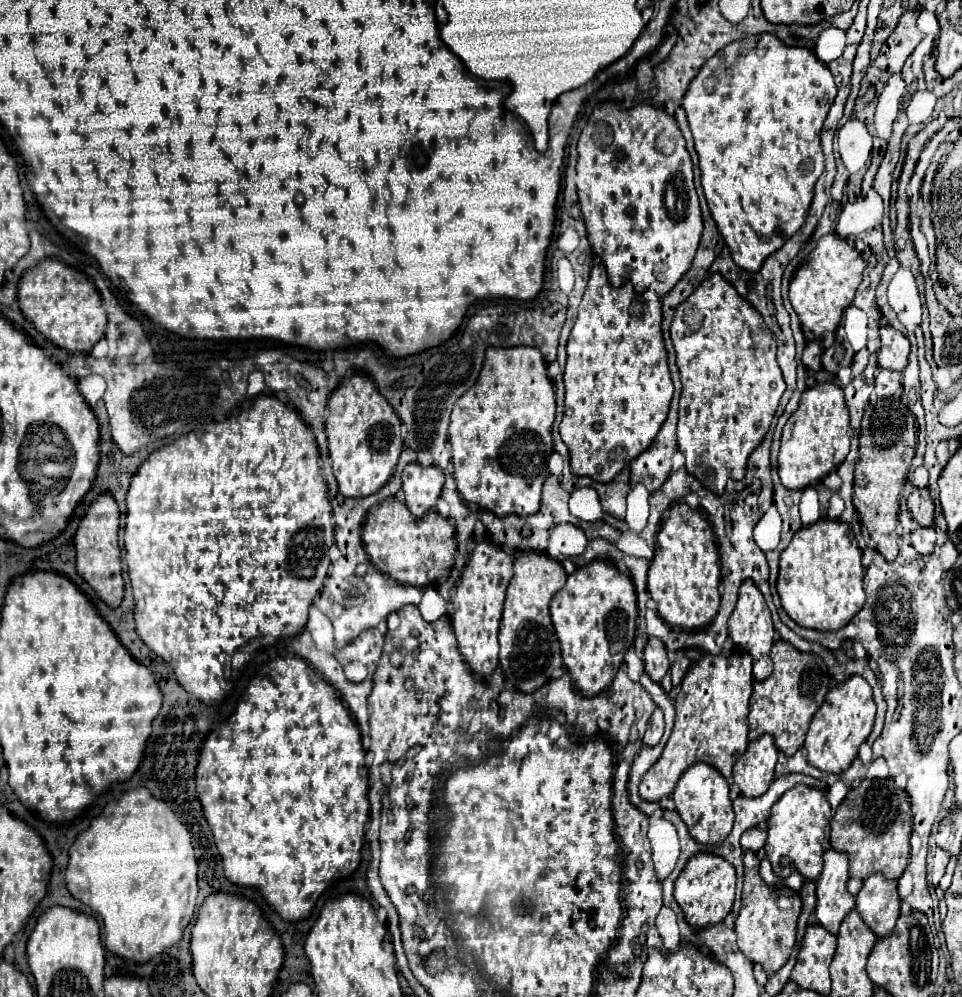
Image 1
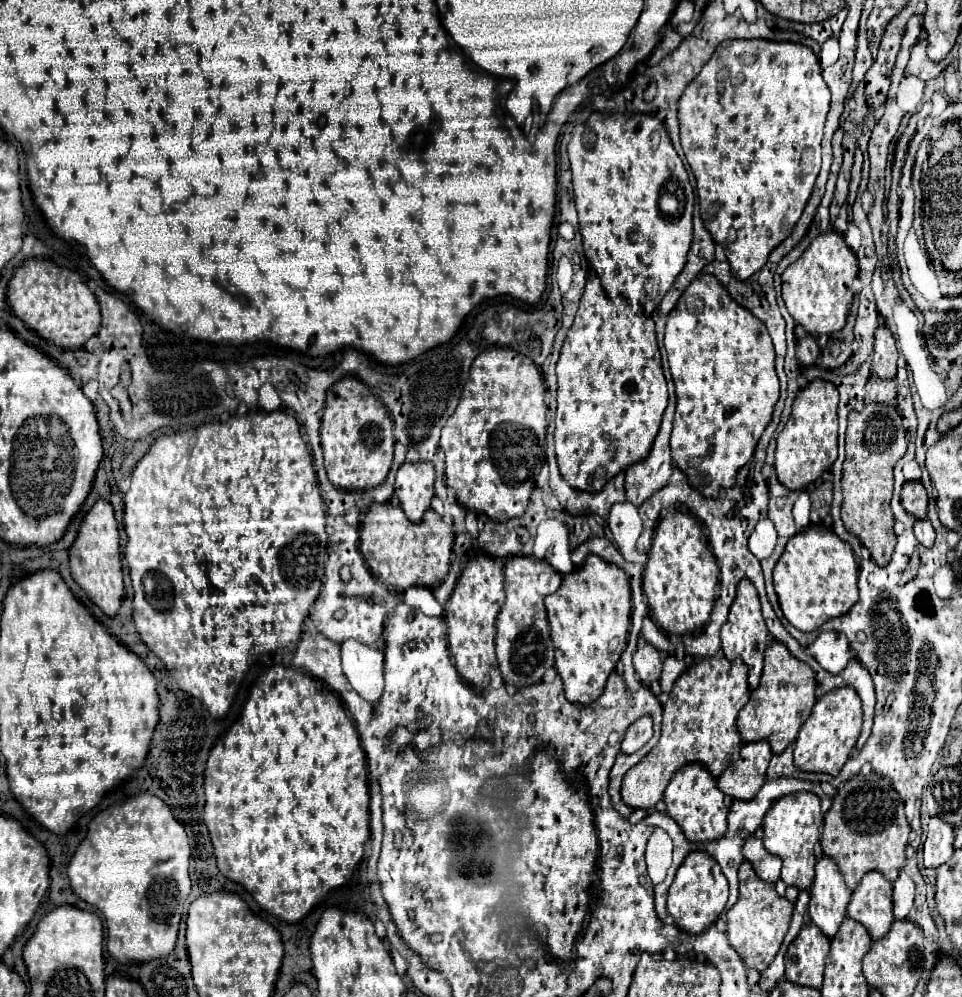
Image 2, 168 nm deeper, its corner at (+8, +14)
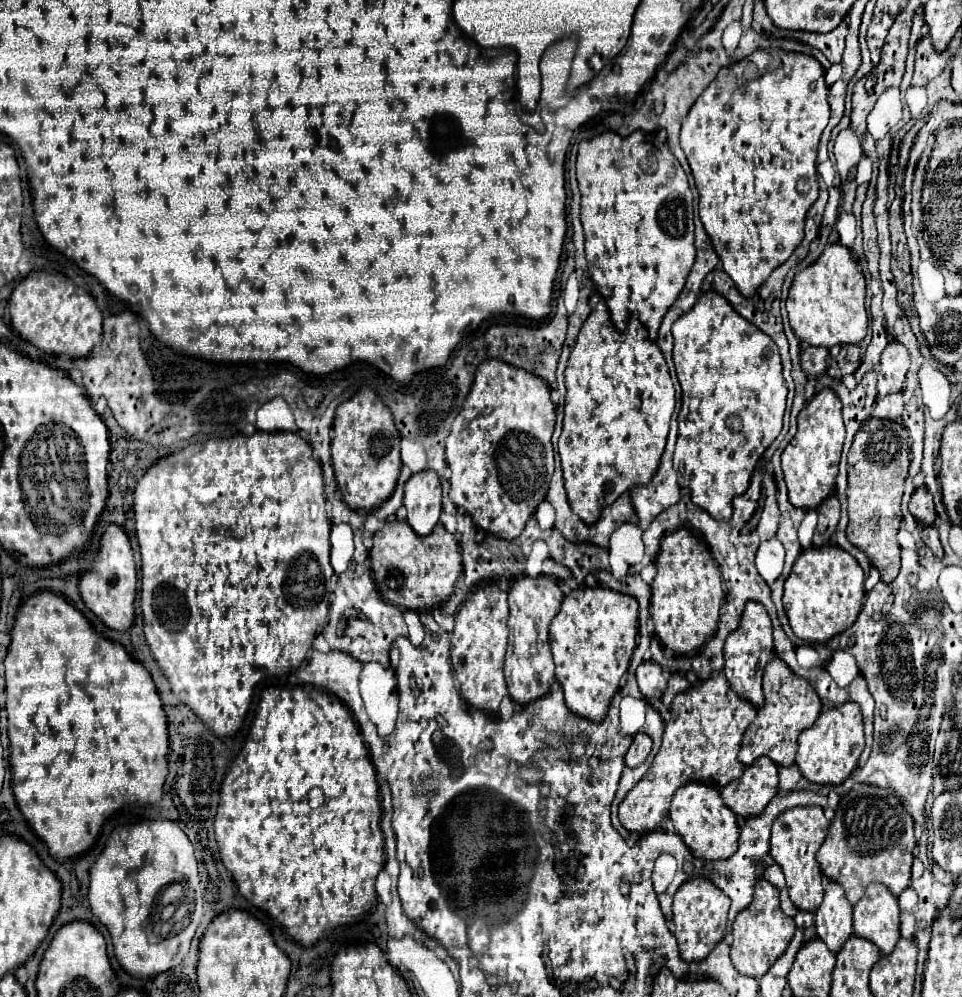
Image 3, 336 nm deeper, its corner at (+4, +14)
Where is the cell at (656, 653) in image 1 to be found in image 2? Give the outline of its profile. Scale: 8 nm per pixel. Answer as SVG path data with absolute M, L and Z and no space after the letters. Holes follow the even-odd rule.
M648 642L644 646L638 646L638 650L634 652L634 670L644 684L650 684L652 680L658 680L660 672L662 672L660 652L654 650L654 646L648 644Z

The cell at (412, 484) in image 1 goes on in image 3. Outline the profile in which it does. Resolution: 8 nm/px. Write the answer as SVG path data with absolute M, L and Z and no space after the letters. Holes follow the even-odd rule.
M424 470L412 474L404 486L404 506L408 510L408 524L418 536L428 536L438 524L442 512L442 488L438 474Z

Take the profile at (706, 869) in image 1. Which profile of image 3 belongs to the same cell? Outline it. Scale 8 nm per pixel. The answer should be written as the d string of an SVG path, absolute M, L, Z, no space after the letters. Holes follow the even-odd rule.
M692 878L680 886L674 896L674 926L684 962L702 962L716 948L716 944L724 938L728 908L728 896L722 890L716 890L712 882L696 882L696 878Z

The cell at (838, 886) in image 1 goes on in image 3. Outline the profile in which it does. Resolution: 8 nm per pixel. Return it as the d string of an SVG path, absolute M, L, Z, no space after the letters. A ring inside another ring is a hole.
M826 882L824 902L814 914L816 934L828 946L830 952L838 954L844 942L854 934L852 928L852 904L846 902L842 886Z

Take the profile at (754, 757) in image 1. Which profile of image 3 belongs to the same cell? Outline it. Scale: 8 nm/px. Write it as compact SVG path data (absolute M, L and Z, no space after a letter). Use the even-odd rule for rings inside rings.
M758 758L740 780L720 790L724 804L742 818L760 816L778 792L778 768L770 758Z

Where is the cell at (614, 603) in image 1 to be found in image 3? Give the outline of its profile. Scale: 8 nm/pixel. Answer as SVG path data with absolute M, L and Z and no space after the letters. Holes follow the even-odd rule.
M578 588L564 598L560 612L550 624L550 648L556 664L556 680L564 690L566 706L592 722L604 720L612 696L618 692L620 678L630 666L638 634L638 602L634 596L618 594L610 588Z

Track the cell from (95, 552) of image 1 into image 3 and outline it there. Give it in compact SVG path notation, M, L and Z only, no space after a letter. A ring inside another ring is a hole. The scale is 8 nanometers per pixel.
M108 526L106 534L100 540L100 552L94 562L94 568L80 576L80 594L88 610L92 610L108 628L126 632L134 624L134 600L136 600L136 562L130 548L128 536L120 526Z

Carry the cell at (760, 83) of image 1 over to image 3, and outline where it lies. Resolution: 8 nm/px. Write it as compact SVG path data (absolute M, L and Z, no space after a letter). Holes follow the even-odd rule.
M756 50L756 54L750 54L748 58L736 62L728 68L722 68L720 74L716 76L716 80L710 82L710 86L704 90L704 94L700 94L700 98L694 102L692 110L684 118L682 132L680 132L680 144L686 154L688 164L692 168L692 176L694 176L694 182L696 182L696 188L700 194L700 202L698 202L700 220L704 224L708 238L712 240L712 246L722 262L724 272L734 280L736 288L740 290L740 294L744 298L754 296L756 290L760 288L760 284L766 282L766 278L772 274L772 270L778 268L780 264L784 264L804 238L806 212L818 198L816 150L818 150L818 140L820 140L820 136L828 124L828 118L830 118L826 98L828 98L828 86L824 82L824 68L820 66L820 62L816 58L812 58L808 54L796 54L796 52L784 52L784 50Z

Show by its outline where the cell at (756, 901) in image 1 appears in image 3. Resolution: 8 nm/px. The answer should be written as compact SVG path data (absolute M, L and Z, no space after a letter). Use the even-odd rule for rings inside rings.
M764 878L760 882L756 882L756 894L754 894L752 904L744 912L740 912L740 916L736 916L736 920L732 924L734 942L730 948L730 960L740 974L752 976L756 980L760 980L768 972L768 968L784 954L784 950L788 948L788 944L796 932L794 920L788 918L780 910L778 892L780 890Z

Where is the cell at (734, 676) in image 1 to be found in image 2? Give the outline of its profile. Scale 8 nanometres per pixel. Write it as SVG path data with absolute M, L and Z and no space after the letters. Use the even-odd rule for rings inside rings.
M722 652L696 660L670 690L668 702L664 704L664 722L658 744L632 766L622 782L622 800L632 808L652 810L662 798L672 774L684 764L698 762L718 778L740 754L742 738L736 728L740 708L748 702L750 686L746 678L746 666L736 660L728 660Z

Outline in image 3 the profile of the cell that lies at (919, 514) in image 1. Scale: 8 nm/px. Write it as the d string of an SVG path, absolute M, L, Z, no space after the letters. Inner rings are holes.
M922 486L922 488L916 488L916 492L912 494L912 500L910 500L910 514L924 526L930 526L934 524L934 518L936 518L936 512L934 512L934 502L932 502L932 494Z

